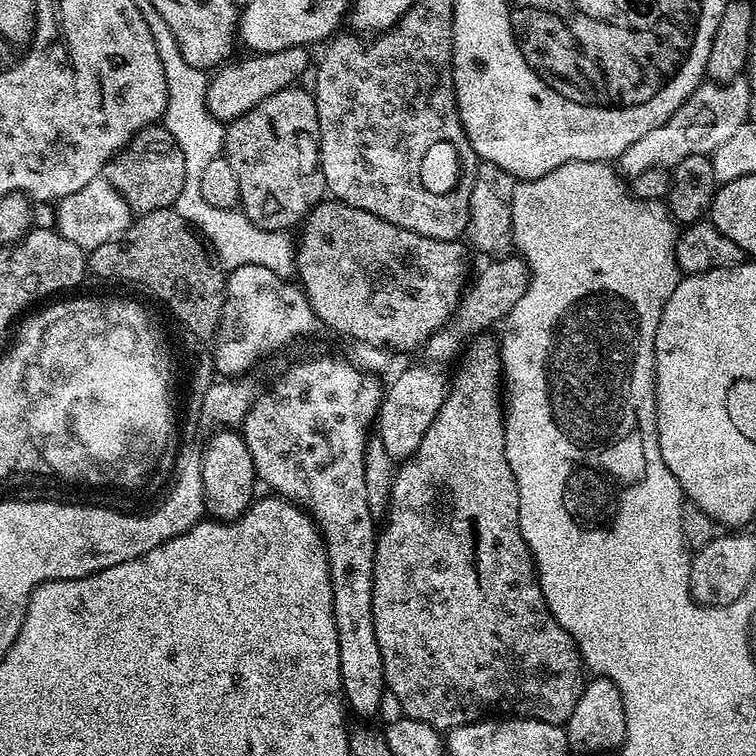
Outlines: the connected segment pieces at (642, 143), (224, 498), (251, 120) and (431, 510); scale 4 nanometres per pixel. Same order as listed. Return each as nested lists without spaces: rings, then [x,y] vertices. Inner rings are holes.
[[[747,79],[732,80],[728,84],[713,84],[702,82],[662,122],[662,126],[654,126],[647,134],[642,134],[634,146],[630,146],[620,155],[618,168],[625,177],[644,176],[651,168],[665,168],[671,170],[676,167],[682,158],[690,158],[694,154],[709,155],[722,142],[727,142],[738,130],[742,130],[748,124],[748,111],[750,110],[750,86]]]
[[[217,430],[207,437],[208,445],[202,448],[202,490],[204,510],[213,521],[231,522],[243,516],[254,503],[258,481],[254,458],[246,446],[243,435],[236,430]]]
[[[300,86],[283,88],[278,94],[270,94],[270,98],[266,98],[266,102],[258,102],[258,106],[254,106],[254,110],[250,110],[246,114],[242,114],[237,120],[231,121],[224,130],[224,151],[223,156],[230,162],[231,168],[234,170],[235,176],[238,178],[238,190],[240,191],[239,211],[246,214],[246,218],[250,218],[250,222],[254,222],[254,226],[258,226],[262,230],[274,230],[275,232],[283,232],[292,230],[303,221],[304,217],[325,199],[326,189],[324,186],[324,175],[320,169],[320,127],[318,126],[318,110],[316,102],[311,91],[303,92]]]
[[[480,334],[475,337],[467,345],[468,353],[464,356],[464,361],[460,364],[460,369],[456,372],[456,377],[451,377],[448,385],[448,393],[442,402],[442,406],[438,410],[438,418],[434,418],[434,422],[430,422],[430,430],[426,430],[426,438],[422,438],[422,446],[418,446],[418,450],[409,460],[403,461],[396,469],[396,477],[394,478],[394,486],[390,494],[390,502],[388,503],[388,515],[383,521],[382,527],[379,529],[376,538],[376,557],[374,558],[374,598],[372,599],[372,609],[374,610],[374,638],[378,638],[378,650],[382,650],[382,666],[384,667],[384,683],[387,691],[394,694],[394,698],[398,698],[398,702],[402,706],[404,715],[418,722],[426,722],[430,726],[441,730],[449,728],[457,728],[463,724],[473,724],[475,720],[483,720],[485,718],[519,718],[522,720],[541,720],[542,722],[550,722],[551,724],[559,724],[564,726],[574,711],[574,706],[583,694],[586,683],[586,669],[584,660],[580,656],[578,646],[574,642],[574,638],[570,638],[570,634],[566,630],[562,630],[562,626],[558,626],[556,619],[550,614],[550,610],[546,606],[546,598],[540,589],[540,577],[536,571],[536,561],[532,558],[532,551],[528,549],[528,544],[522,538],[522,530],[520,529],[520,499],[518,498],[518,482],[514,478],[514,474],[510,470],[510,462],[506,462],[506,442],[504,441],[504,421],[506,419],[506,408],[502,403],[500,405],[500,380],[502,382],[502,365],[500,362],[500,350],[498,347],[497,337],[492,334]]]

